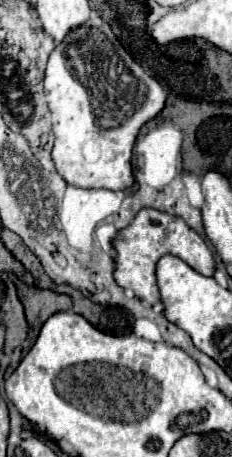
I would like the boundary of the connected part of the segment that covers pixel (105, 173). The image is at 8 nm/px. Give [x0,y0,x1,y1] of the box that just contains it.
[46,16,167,190]

